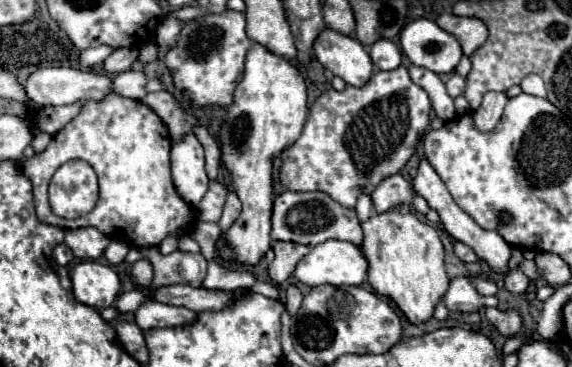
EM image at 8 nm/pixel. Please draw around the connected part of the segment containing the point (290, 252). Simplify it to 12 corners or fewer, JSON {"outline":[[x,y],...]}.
{"outline":[[273,241],[275,259],[269,277],[287,281],[297,263],[311,251],[307,245]]}

